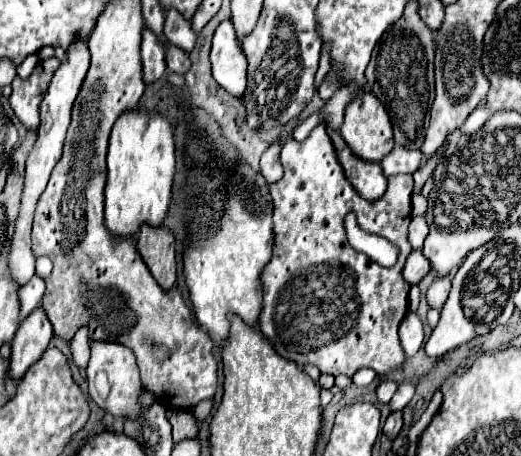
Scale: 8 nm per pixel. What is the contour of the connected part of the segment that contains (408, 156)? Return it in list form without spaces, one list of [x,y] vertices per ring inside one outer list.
[[[395,146],[383,160],[381,160],[381,168],[385,176],[391,174],[413,174],[419,168],[421,162],[421,152],[419,150],[407,150],[401,146]]]

